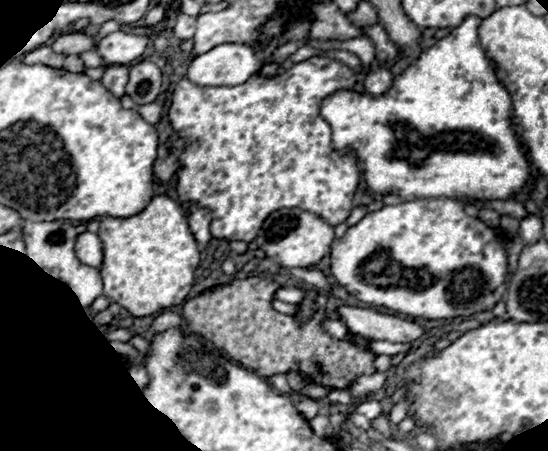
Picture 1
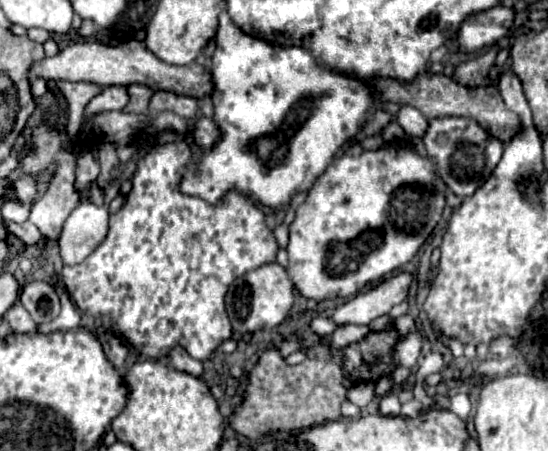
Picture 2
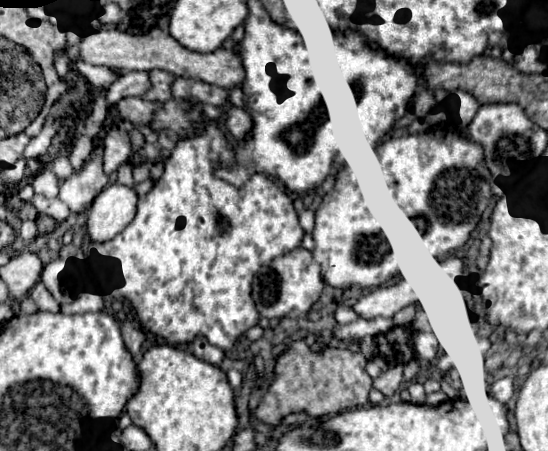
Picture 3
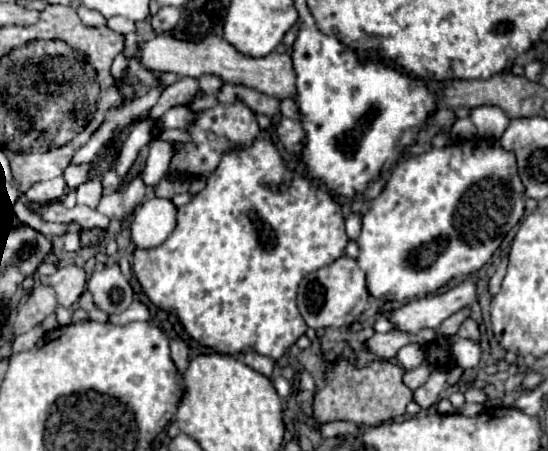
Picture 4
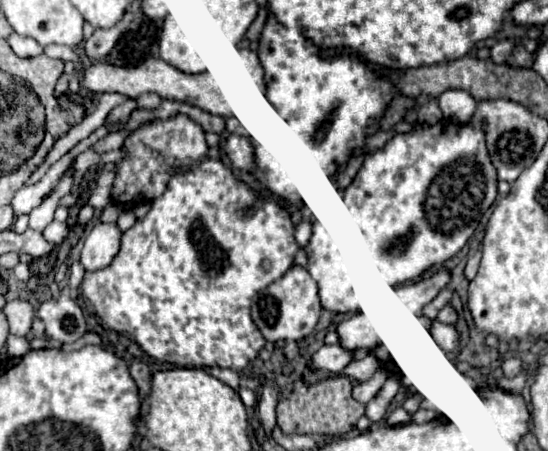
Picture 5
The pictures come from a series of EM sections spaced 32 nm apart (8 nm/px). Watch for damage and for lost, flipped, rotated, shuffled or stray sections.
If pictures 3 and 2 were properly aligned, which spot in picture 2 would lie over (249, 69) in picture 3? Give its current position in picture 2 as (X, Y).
(220, 81)

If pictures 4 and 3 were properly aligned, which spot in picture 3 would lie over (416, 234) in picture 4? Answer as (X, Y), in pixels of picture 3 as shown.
(370, 226)

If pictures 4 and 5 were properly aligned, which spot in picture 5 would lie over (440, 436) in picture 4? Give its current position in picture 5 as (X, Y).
(395, 447)

